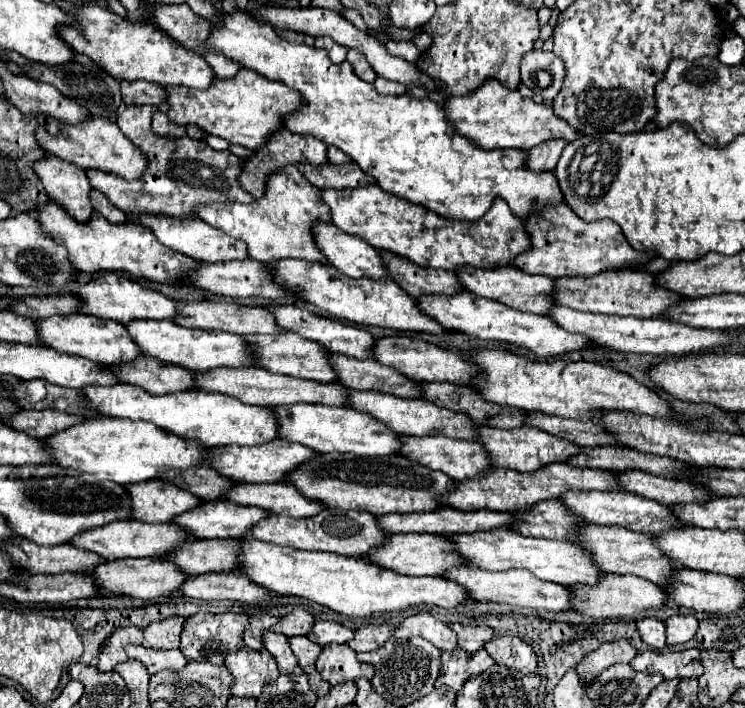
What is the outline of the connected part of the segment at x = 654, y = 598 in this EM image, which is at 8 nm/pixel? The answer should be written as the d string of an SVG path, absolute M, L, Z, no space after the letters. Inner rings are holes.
M601 574L595 584L575 584L569 586L575 594L575 612L593 616L593 618L625 618L633 620L645 608L661 608L667 602L665 592L639 576L619 576L619 574Z

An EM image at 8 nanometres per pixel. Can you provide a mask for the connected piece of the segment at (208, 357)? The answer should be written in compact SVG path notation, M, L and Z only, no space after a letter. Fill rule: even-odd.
M127 322L127 332L131 334L133 342L143 350L145 356L157 358L167 364L175 364L187 370L203 372L219 366L247 366L251 364L251 354L247 344L241 340L237 334L223 334L215 330L193 330L193 328L183 328L173 322Z

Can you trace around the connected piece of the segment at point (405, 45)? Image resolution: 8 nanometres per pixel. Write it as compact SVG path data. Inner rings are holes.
M387 40L387 42L383 42L385 46L387 46L387 50L393 54L393 56L399 56L399 58L403 58L403 60L407 60L407 62L415 62L415 60L419 60L419 50L415 48L415 44L413 42L395 42L395 40Z

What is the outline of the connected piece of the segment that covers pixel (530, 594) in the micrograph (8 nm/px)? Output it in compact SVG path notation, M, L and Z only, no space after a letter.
M457 566L449 570L447 574L441 574L445 580L453 580L455 584L469 590L469 598L477 602L503 602L511 606L521 608L533 608L533 610L571 610L569 604L569 590L565 586L559 586L555 582L539 580L527 570L507 570L507 572L487 572L473 566Z

